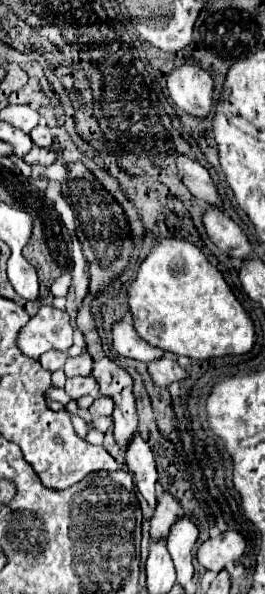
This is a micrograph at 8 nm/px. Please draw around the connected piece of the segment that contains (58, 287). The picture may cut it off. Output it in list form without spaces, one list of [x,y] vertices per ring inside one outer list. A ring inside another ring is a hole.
[[[63,274],[61,278],[57,278],[57,280],[51,284],[53,296],[65,296],[67,290],[69,290],[69,284],[71,284],[71,274]]]

